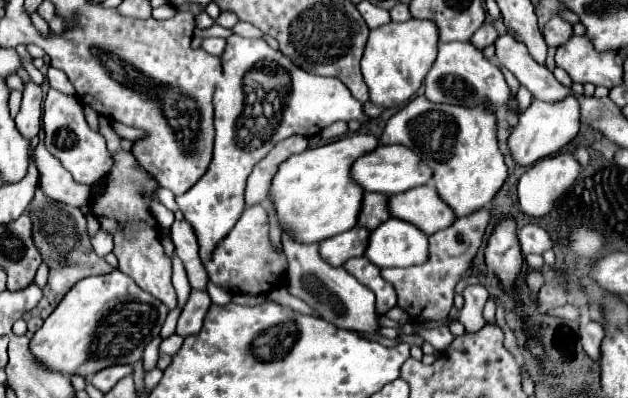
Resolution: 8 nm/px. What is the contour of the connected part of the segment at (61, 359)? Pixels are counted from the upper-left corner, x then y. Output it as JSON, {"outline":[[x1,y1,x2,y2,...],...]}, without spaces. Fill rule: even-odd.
{"outline":[[114,269,112,273,78,281,34,333,30,351,46,367,64,375,78,373,90,377,110,365,134,365,142,359,144,347,160,335,166,315,168,309,162,301,150,297,134,279]]}

